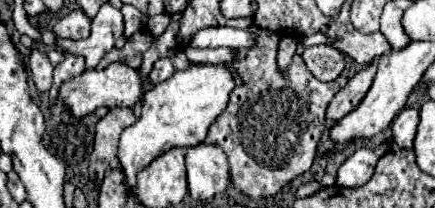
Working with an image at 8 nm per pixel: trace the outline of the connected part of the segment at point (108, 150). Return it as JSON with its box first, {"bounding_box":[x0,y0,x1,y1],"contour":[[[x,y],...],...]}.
{"bounding_box":[89,108,137,186],"contour":[[[111,108],[109,114],[97,122],[93,154],[89,158],[89,178],[95,186],[101,184],[107,170],[123,170],[117,158],[117,144],[121,132],[135,122],[137,118],[131,108]]]}

